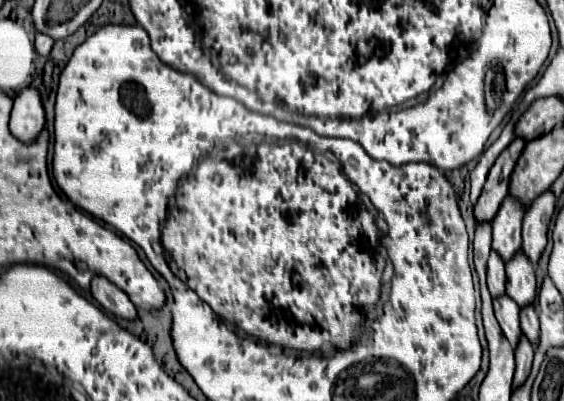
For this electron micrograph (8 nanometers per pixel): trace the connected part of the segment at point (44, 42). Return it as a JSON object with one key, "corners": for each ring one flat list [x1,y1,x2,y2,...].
{"corners":[[41,32,35,36,35,46,37,46,37,52,41,54,41,56,47,56,49,52,51,52,51,46,53,46,53,40,51,40,51,36,43,36]]}

